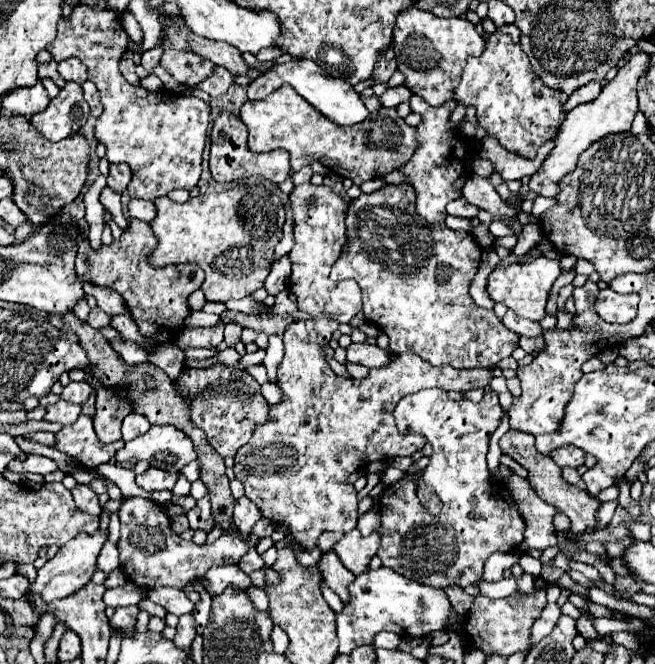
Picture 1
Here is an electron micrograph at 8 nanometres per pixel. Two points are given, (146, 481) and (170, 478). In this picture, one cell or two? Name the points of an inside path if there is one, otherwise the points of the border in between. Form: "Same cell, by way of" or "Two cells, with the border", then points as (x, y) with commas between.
Same cell, by way of (164, 484)

